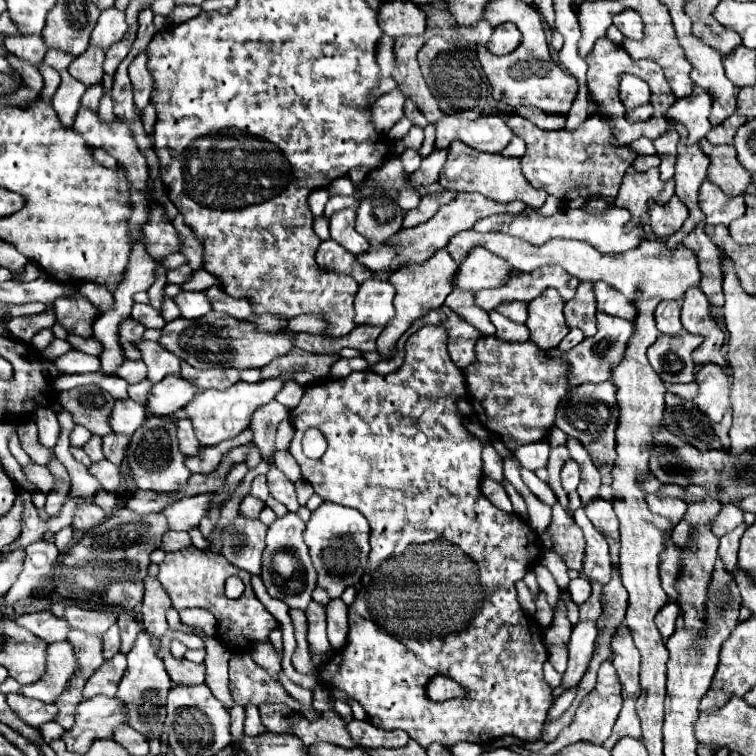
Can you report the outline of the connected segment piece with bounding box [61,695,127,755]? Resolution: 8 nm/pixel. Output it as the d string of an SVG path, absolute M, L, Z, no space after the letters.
M97 695L83 699L75 711L75 723L69 731L61 735L69 751L85 755L89 745L97 739L111 739L113 729L119 723L125 723L127 709L115 699Z

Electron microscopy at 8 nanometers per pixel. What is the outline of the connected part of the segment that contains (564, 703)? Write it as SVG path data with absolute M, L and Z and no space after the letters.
M577 687L573 689L573 691L567 691L567 693L563 693L555 703L553 703L553 707L549 709L549 719L555 719L555 717L559 717L569 705L571 705L571 701L575 699L575 695L577 695Z

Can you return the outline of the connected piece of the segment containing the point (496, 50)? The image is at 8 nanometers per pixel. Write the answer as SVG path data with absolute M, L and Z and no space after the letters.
M501 23L493 29L491 39L487 41L487 49L493 55L507 55L513 49L517 49L517 45L521 43L521 33L513 23Z

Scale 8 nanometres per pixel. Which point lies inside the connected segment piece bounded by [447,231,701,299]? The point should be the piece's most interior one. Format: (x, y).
(655, 271)

